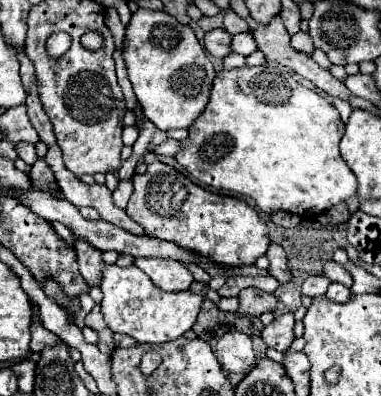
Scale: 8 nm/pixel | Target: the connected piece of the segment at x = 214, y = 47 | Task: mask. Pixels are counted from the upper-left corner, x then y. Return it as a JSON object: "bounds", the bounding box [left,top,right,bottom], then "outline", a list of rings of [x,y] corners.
{"bounds":[205,29,231,59],"outline":[[[213,29],[205,33],[205,49],[207,53],[211,53],[213,57],[223,59],[225,55],[231,53],[231,35],[225,29]]]}

